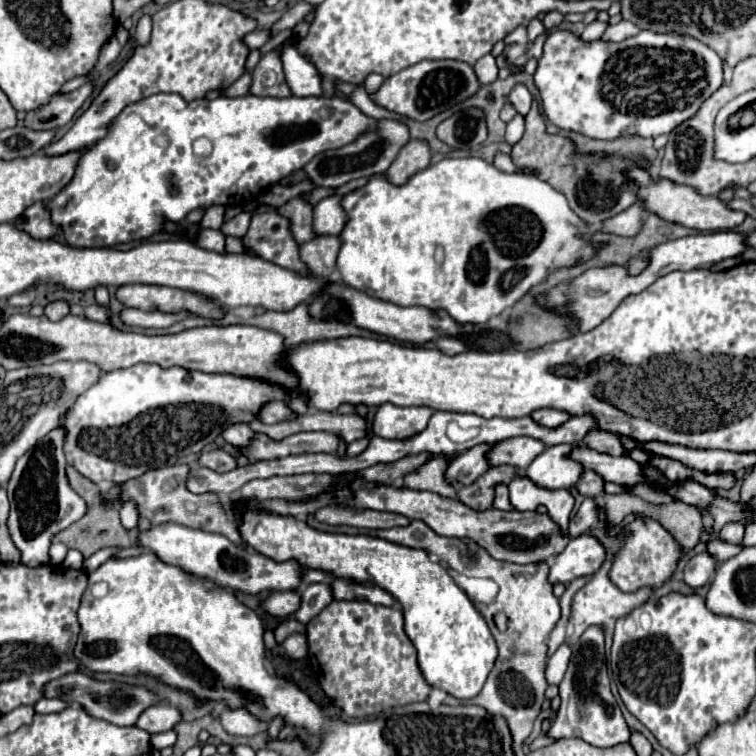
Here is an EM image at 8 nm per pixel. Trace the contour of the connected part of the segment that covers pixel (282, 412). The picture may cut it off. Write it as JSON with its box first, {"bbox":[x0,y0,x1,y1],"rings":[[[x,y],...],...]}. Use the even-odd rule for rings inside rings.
{"bbox":[257,400,297,424],"rings":[[[271,400],[267,404],[261,406],[261,410],[257,412],[257,420],[261,420],[263,424],[277,424],[289,418],[295,418],[297,414],[291,412],[281,400]]]}

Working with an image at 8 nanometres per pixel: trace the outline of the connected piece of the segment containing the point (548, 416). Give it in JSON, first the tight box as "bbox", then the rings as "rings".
{"bbox":[531,408,571,428],"rings":[[[541,408],[541,410],[531,412],[531,418],[533,418],[537,424],[541,424],[541,426],[557,428],[559,424],[567,422],[571,416],[567,416],[567,412],[559,412],[559,410],[553,410],[553,408]]]}

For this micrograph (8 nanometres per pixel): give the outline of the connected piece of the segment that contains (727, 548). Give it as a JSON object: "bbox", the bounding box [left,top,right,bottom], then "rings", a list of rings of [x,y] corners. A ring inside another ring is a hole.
{"bbox":[706,542,743,562],"rings":[[[719,542],[719,544],[707,544],[706,551],[715,556],[717,562],[723,562],[731,556],[737,555],[743,547],[741,545],[727,544],[727,542]]]}

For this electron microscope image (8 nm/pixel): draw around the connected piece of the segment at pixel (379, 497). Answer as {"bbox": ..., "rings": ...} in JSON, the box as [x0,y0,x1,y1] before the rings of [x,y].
{"bbox":[349,488,569,564],"rings":[[[359,488],[355,492],[355,500],[351,500],[349,506],[355,508],[369,508],[369,510],[385,510],[403,514],[407,518],[423,520],[427,526],[431,526],[441,536],[455,536],[455,538],[469,538],[481,548],[485,548],[495,560],[503,562],[515,562],[515,564],[529,564],[529,562],[541,562],[555,554],[559,554],[565,546],[569,536],[561,536],[559,526],[549,518],[549,514],[537,514],[537,512],[503,512],[503,510],[473,510],[459,500],[447,500],[433,492],[415,492],[407,488]]]}

